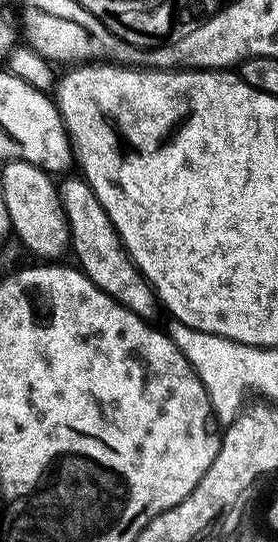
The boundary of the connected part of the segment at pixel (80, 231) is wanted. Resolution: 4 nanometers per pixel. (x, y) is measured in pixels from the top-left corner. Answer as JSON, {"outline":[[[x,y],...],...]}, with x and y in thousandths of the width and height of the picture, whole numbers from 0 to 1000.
{"outline":[[[270,325],[270,328],[237,328],[223,336],[216,332],[205,351],[223,389],[248,413],[255,463],[273,469],[295,502],[320,509],[320,515],[367,537],[464,568],[482,579],[522,589],[547,585],[554,565],[561,566],[561,544],[540,531],[536,520],[511,511],[493,491],[468,482],[453,463],[439,459],[439,446],[410,417],[388,406],[385,393],[345,369],[306,330]]]}

